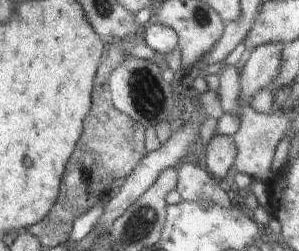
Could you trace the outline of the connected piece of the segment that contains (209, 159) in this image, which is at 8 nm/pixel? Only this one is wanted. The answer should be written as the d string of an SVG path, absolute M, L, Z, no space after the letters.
M213 136L211 142L205 145L206 151L203 155L207 173L220 182L224 179L234 166L237 147L232 136Z

